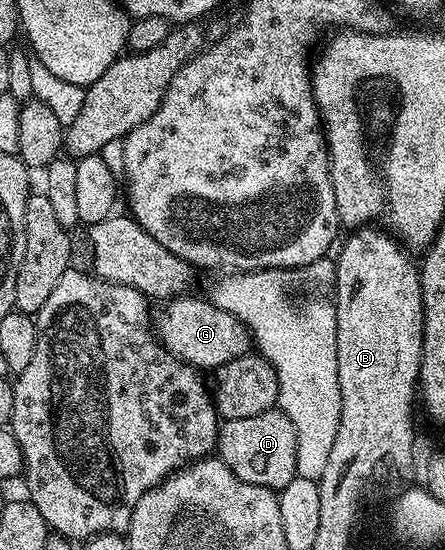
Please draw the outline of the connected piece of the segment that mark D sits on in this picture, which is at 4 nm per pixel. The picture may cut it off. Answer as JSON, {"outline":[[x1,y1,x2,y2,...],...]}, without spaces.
{"outline":[[278,407,261,415,249,415,249,419,223,421,217,456,225,462,229,471,233,471,233,475,237,475,237,479,278,491,297,476,297,431]]}

